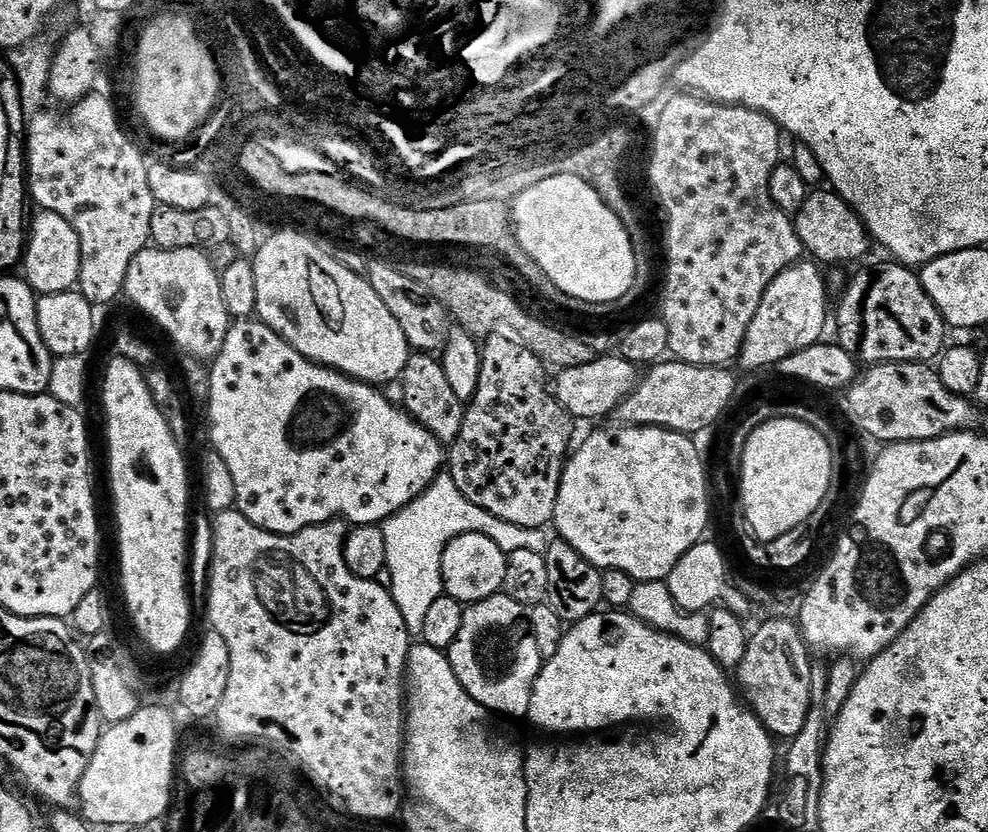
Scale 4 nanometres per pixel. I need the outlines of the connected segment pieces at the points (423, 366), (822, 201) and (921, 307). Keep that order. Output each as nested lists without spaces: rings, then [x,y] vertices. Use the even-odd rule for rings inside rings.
[[[413,351],[404,366],[404,372],[398,381],[402,407],[413,420],[417,420],[423,428],[428,430],[441,444],[451,445],[462,428],[462,418],[466,407],[465,401],[454,394],[443,363],[433,353]]]
[[[831,190],[822,191],[809,191],[806,202],[802,202],[802,210],[794,213],[798,238],[802,238],[805,253],[821,265],[852,264],[868,252],[868,229],[860,220],[860,215],[838,193]]]
[[[899,262],[887,263],[864,268],[849,282],[840,305],[834,308],[835,339],[864,366],[935,361],[946,347],[942,314],[913,269]]]

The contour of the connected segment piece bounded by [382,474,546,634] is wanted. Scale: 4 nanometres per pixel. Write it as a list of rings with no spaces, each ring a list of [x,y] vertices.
[[[447,474],[437,476],[419,496],[385,520],[382,527],[386,538],[386,576],[392,579],[390,591],[412,634],[420,633],[431,603],[442,595],[440,559],[449,541],[462,534],[477,532],[486,534],[486,538],[506,554],[514,550],[543,552],[546,547],[546,536],[541,529],[514,526],[514,522],[494,518],[494,514],[482,510],[482,506],[474,506],[470,498],[462,495]]]

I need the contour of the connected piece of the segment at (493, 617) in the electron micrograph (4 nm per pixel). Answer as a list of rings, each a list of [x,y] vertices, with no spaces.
[[[497,594],[477,604],[467,605],[462,614],[458,636],[446,650],[446,655],[458,682],[462,682],[462,690],[466,690],[466,694],[470,694],[474,702],[493,714],[501,712],[504,716],[527,717],[534,682],[540,673],[542,661],[538,654],[538,645],[528,629],[526,610],[518,602],[514,602],[514,598]]]

